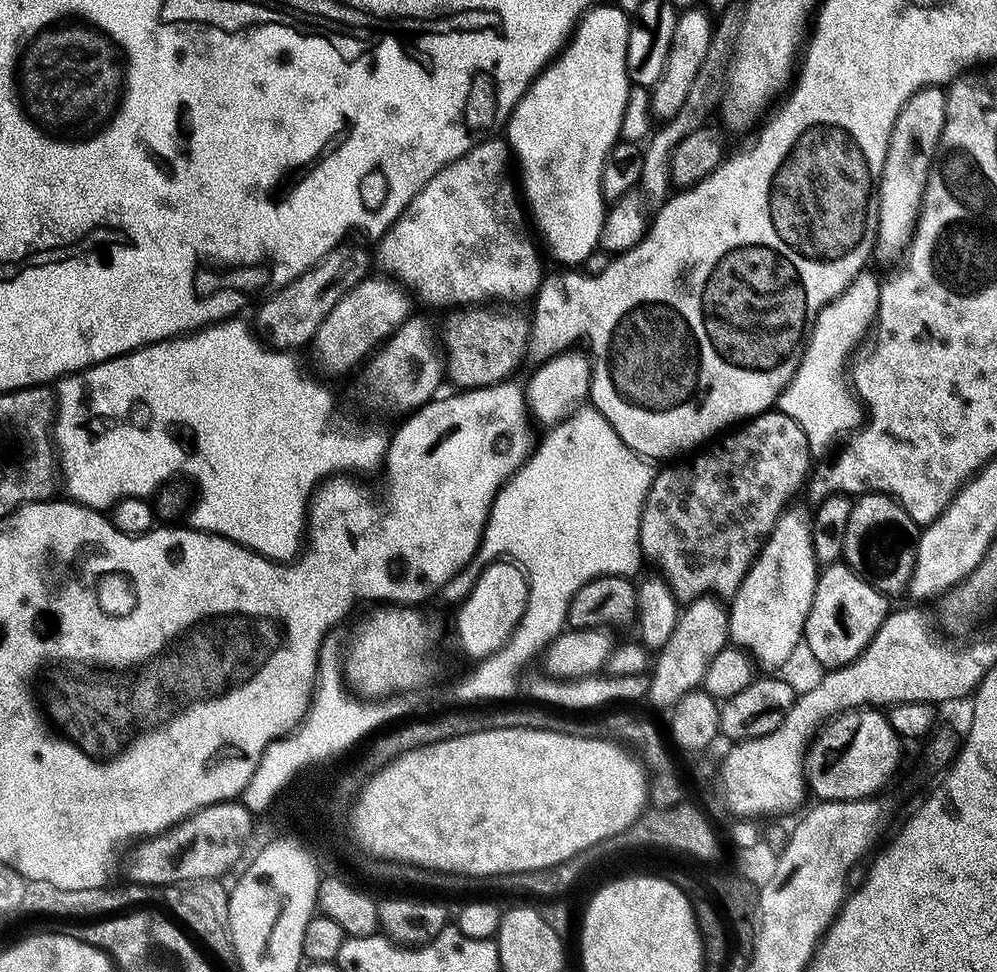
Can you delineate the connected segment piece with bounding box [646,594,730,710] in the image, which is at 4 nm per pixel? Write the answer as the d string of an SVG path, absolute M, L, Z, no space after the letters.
M713 595L700 596L680 613L669 641L657 651L649 677L647 703L670 710L687 692L695 691L704 681L706 670L719 650L727 647L727 607Z

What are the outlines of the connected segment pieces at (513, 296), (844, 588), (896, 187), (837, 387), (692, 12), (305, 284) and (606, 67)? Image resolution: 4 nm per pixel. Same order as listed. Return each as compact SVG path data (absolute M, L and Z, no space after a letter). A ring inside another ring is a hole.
M496 138L481 139L477 148L476 145L469 147L466 155L437 172L404 207L392 227L379 237L377 244L380 245L376 252L374 248L375 263L377 260L385 268L385 273L393 272L388 274L395 277L405 289L411 290L419 303L421 300L424 304L480 306L492 302L488 300L520 302L516 300L535 297L540 289L546 269L540 265L540 252L532 241L533 233L517 185L516 188L512 185L512 176L508 173L510 148L503 139L492 139Z
M843 562L827 565L816 577L814 602L804 623L803 641L810 644L825 669L838 669L863 654L888 616L888 604L889 597L873 584L867 584L850 565Z
M943 87L921 88L905 102L896 115L896 123L892 125L892 135L888 137L888 153L878 181L880 225L876 228L874 252L884 260L890 259L896 248L903 249L911 241L924 199L924 185L928 183L928 173L933 167L944 129L945 107L946 92Z
M871 270L859 272L851 284L816 315L816 323L810 329L798 370L782 390L778 401L779 411L785 412L794 418L794 422L798 422L798 426L802 426L813 457L823 457L838 438L859 428L862 423L862 405L846 379L846 361L857 347L856 339L864 331L869 331L879 301L878 276Z
M699 6L685 8L677 15L673 40L669 46L668 60L655 84L650 88L651 111L655 115L657 112L662 116L661 118L671 118L683 107L691 94L695 79L704 68L703 64L709 63L708 52L711 49L714 20L703 7L700 8Z
M349 242L341 243L332 249L327 256L318 264L313 264L298 278L294 278L285 288L279 289L275 294L269 295L268 300L260 308L260 324L264 328L268 328L269 345L275 346L281 350L296 350L299 344L307 345L312 337L316 335L318 326L322 326L322 322L326 318L326 314L330 314L330 310L334 310L334 306L342 299L355 284L359 284L361 280L369 275L368 260L370 264L370 252L364 248L355 248Z
M599 4L581 15L566 47L532 81L506 124L507 143L515 159L516 156L520 159L520 172L524 175L522 196L530 209L535 231L544 235L553 258L561 260L564 266L583 265L587 257L597 251L606 211L606 197L600 189L602 170L609 152L621 139L621 124L630 91L627 68L630 21L624 17L622 9L612 4Z

